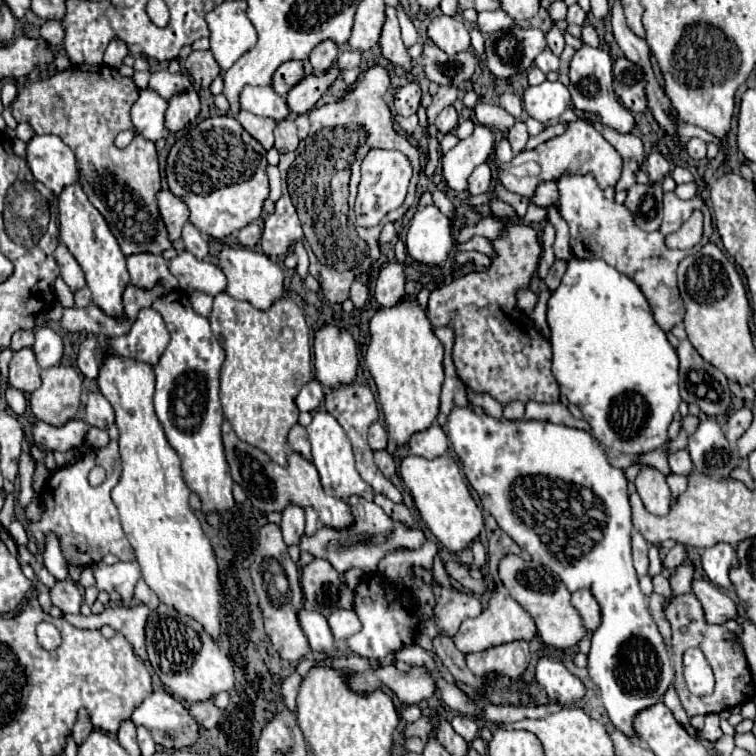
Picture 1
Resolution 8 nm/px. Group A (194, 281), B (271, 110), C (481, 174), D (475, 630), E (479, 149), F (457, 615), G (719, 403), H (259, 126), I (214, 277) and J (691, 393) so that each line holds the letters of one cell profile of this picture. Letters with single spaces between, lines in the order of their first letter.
A I
B
C
D
E
F
G J
H

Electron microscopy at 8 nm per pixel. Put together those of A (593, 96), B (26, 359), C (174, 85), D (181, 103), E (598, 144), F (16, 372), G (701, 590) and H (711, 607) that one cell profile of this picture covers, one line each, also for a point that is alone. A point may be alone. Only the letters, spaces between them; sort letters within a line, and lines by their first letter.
A
B F
C
D
E
G H

